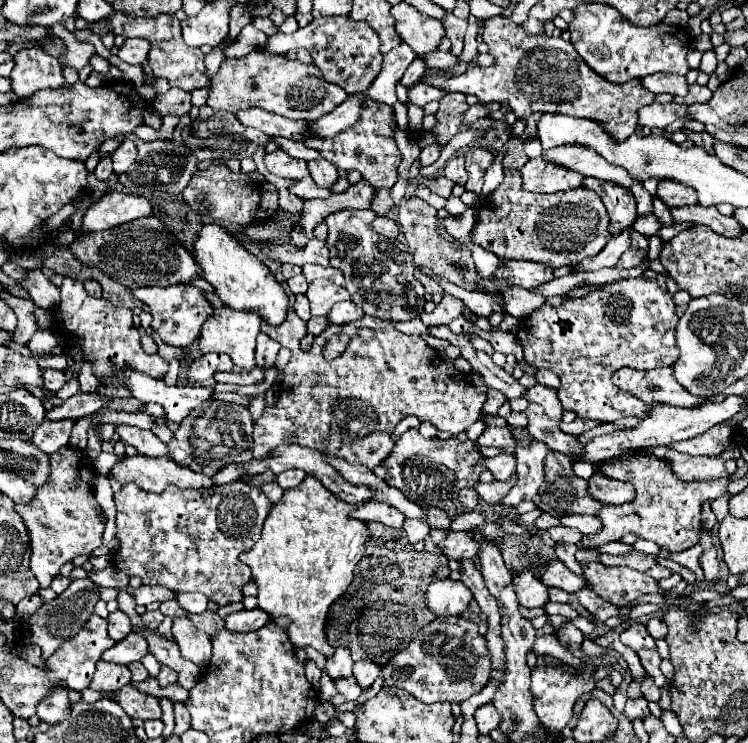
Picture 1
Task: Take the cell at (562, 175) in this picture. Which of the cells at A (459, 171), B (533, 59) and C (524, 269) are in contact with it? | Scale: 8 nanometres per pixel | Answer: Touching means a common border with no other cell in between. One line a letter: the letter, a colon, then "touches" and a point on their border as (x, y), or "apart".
A: apart
B: apart
C: apart

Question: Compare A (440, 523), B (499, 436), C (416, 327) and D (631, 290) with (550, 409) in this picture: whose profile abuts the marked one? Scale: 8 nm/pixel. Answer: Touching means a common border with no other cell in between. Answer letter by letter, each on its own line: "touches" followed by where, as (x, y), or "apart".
A: apart
B: apart
C: apart
D: touches (559, 401)

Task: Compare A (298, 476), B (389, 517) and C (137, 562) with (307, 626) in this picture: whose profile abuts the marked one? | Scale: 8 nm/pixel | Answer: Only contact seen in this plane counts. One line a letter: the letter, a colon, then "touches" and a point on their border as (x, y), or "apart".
A: touches (297, 485)
B: touches (356, 518)
C: touches (253, 545)

